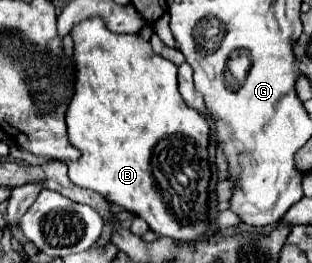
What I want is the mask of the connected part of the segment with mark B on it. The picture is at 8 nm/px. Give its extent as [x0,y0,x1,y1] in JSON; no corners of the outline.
[64,19,210,241]

